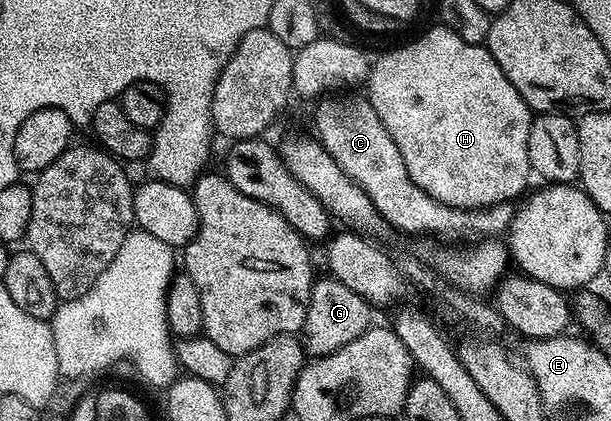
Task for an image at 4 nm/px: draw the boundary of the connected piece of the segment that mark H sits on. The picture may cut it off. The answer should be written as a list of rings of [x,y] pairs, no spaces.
[[[444,26],[436,27],[427,29],[418,40],[413,40],[410,44],[403,45],[402,48],[393,48],[390,52],[383,53],[377,61],[376,59],[372,61],[367,81],[369,102],[379,114],[379,119],[387,128],[387,133],[398,146],[411,181],[415,182],[415,185],[431,198],[445,203],[449,207],[469,209],[487,208],[497,203],[516,201],[530,187],[528,184],[531,169],[527,158],[527,134],[531,130],[534,113],[527,106],[527,102],[523,102],[519,90],[515,90],[515,86],[511,86],[511,82],[507,82],[507,74],[503,74],[503,70],[499,70],[499,62],[495,62],[495,58],[491,58],[489,50],[484,44],[463,42],[463,38],[459,38],[459,34],[455,34],[451,29]]]

